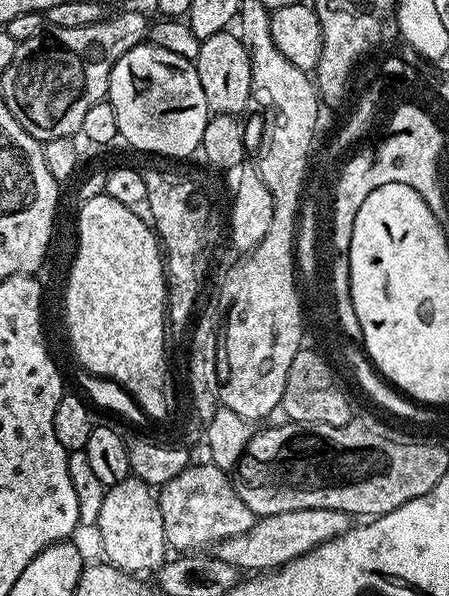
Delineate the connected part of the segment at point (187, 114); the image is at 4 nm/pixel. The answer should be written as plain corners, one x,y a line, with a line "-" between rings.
151,42
135,44
126,50
126,54
122,54
122,58
118,58
118,62
114,62
106,99
118,122
119,139
125,140
130,147
140,152
157,152
160,156
188,156
201,147
203,130
210,119
210,109
202,82
198,82
198,70
193,61
178,58
178,54
170,54
170,50
162,50

